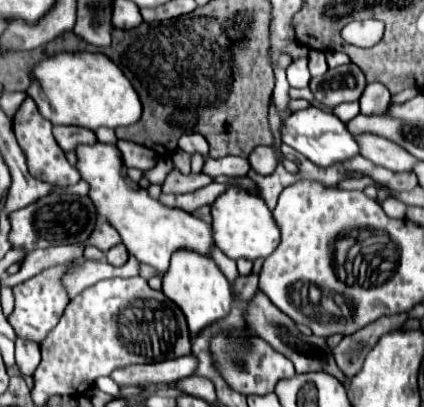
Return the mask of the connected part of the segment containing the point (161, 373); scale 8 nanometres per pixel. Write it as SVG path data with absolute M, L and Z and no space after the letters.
M181 356L157 364L131 364L117 368L111 378L121 386L143 386L143 384L171 384L175 380L193 376L197 370L195 356Z

